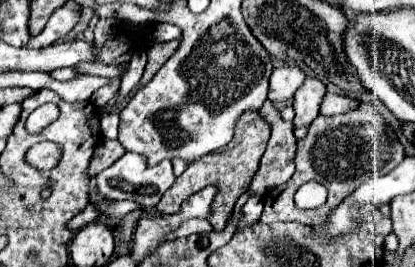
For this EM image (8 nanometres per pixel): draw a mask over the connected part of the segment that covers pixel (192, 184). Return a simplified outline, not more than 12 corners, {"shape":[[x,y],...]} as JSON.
{"shape":[[245,113],[217,153],[193,161],[157,205],[177,213],[185,197],[219,183],[217,205],[245,193],[269,139]]}

